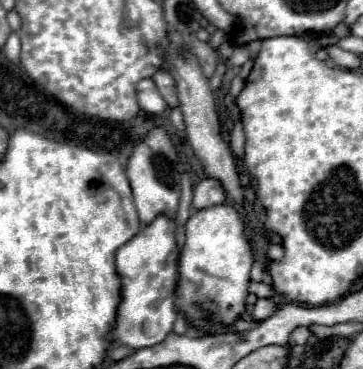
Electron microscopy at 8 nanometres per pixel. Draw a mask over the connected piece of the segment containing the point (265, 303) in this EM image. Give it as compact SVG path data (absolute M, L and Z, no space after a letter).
M258 299L256 305L250 311L250 321L264 321L268 319L274 311L278 309L278 305L272 299Z

